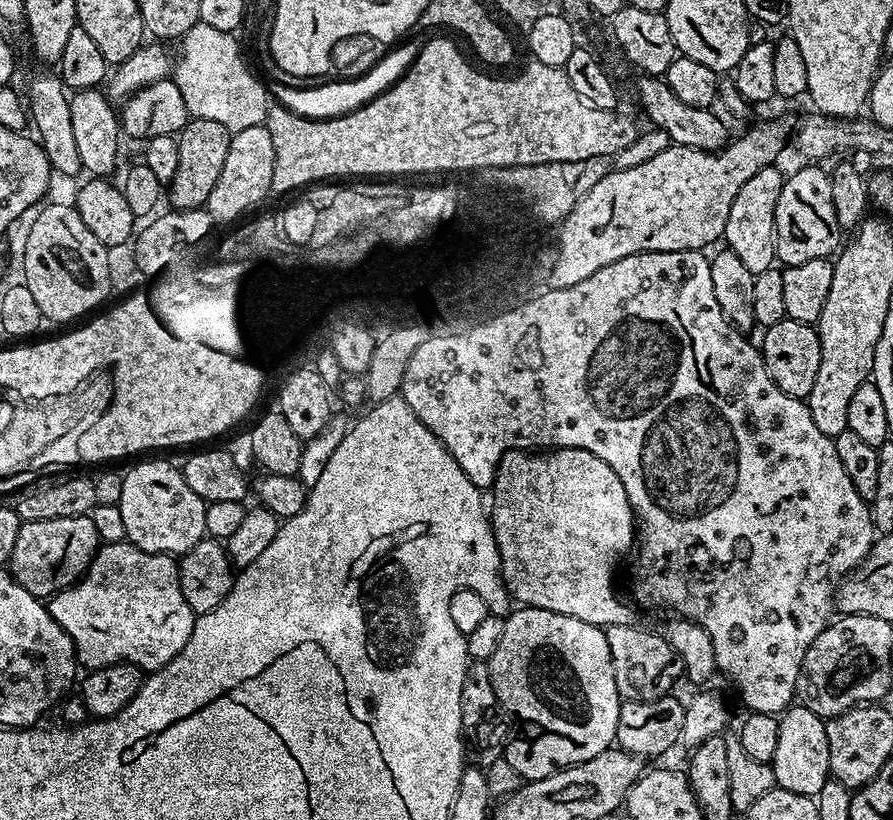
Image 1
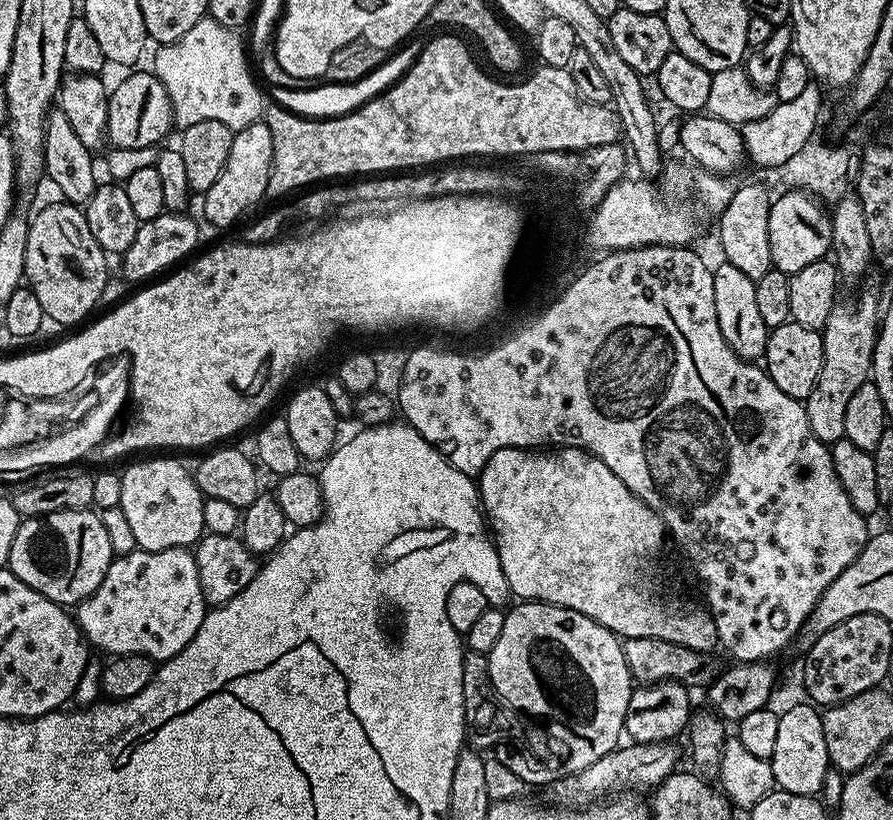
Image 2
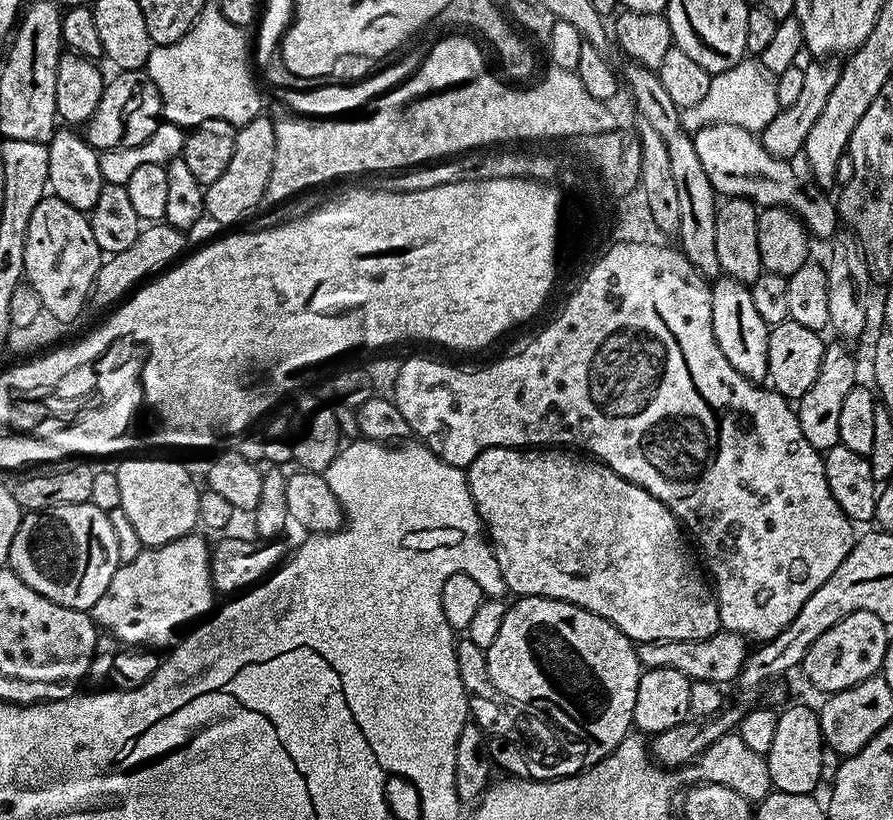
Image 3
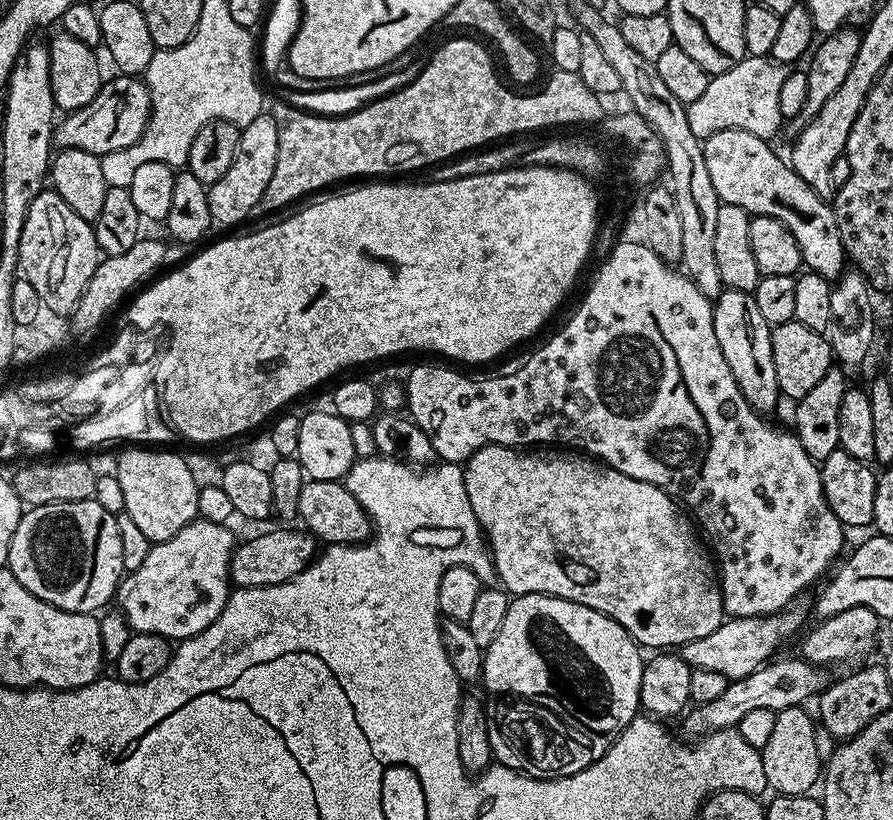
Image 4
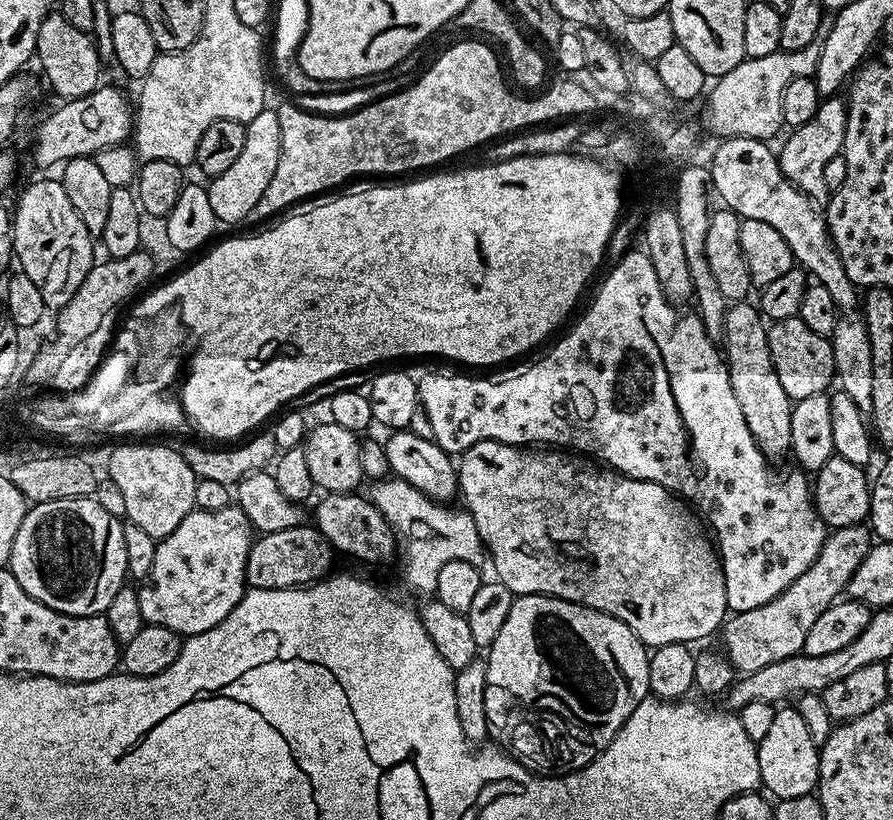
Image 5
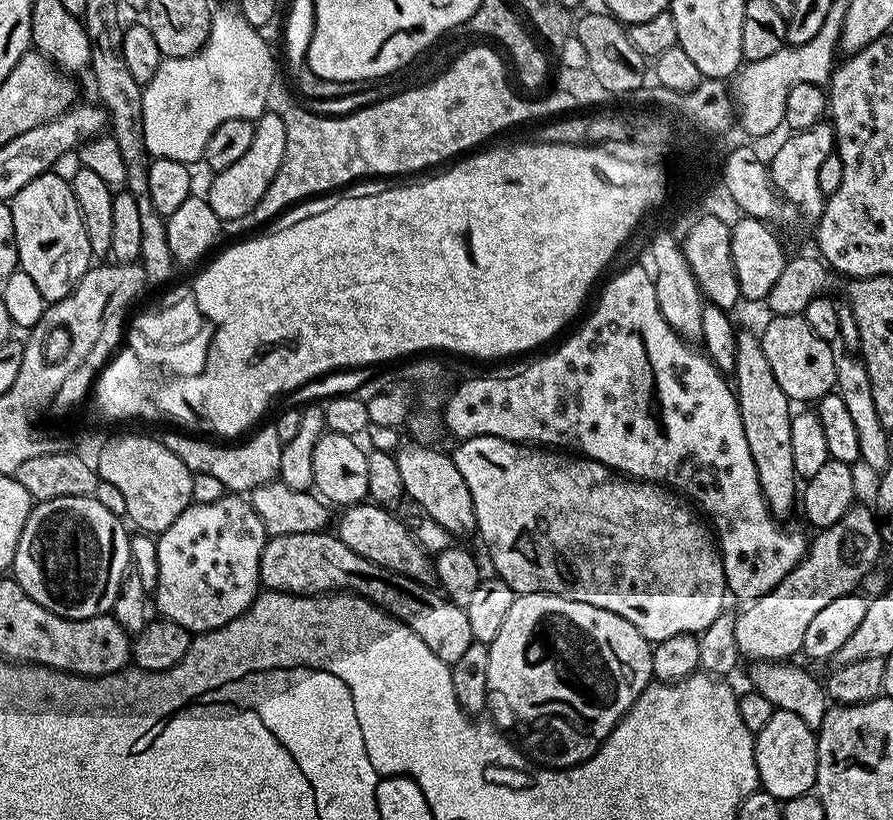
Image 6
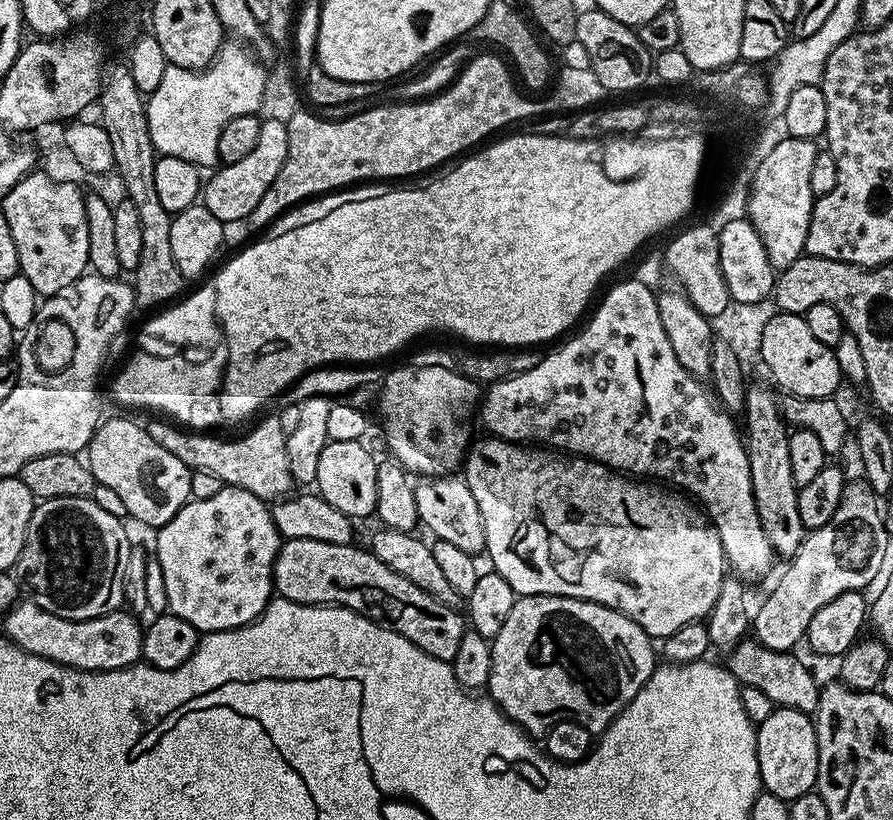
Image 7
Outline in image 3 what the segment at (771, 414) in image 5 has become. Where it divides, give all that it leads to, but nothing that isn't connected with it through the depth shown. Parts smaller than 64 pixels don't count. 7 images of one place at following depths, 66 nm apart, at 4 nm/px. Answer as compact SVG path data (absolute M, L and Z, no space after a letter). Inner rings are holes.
M721 275L711 285L712 289L712 325L718 350L726 354L726 362L738 370L747 380L764 382L768 380L768 333L770 325L762 322L758 309L754 306L752 289L749 285L734 278Z

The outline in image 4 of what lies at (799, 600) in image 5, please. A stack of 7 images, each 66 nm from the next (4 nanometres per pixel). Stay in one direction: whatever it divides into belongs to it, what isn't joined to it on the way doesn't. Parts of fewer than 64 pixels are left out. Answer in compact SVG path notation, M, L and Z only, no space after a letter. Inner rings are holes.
M789 606L782 612L775 612L773 616L733 616L725 619L718 630L714 630L714 634L706 634L706 638L694 638L694 642L679 645L678 655L693 669L713 671L728 680L746 678L746 674L758 670L773 659L779 653L776 651L796 631L799 633L805 627L804 612L796 607Z

